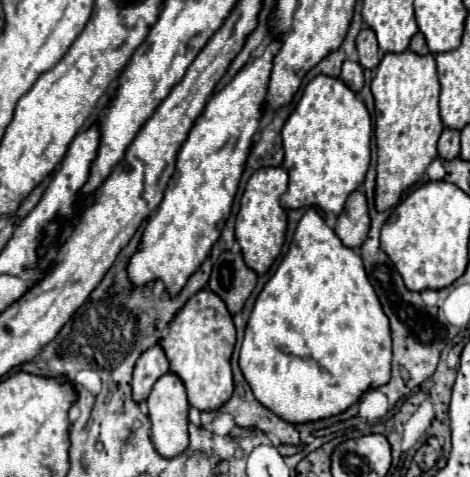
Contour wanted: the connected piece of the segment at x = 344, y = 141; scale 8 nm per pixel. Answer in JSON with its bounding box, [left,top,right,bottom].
[281,75,371,215]

